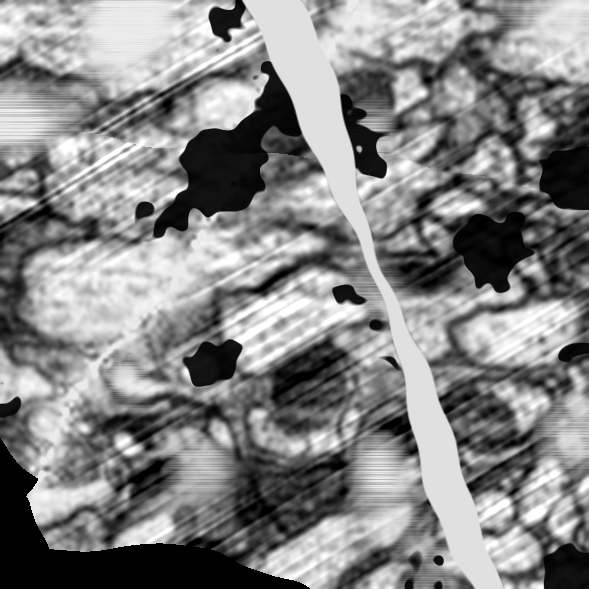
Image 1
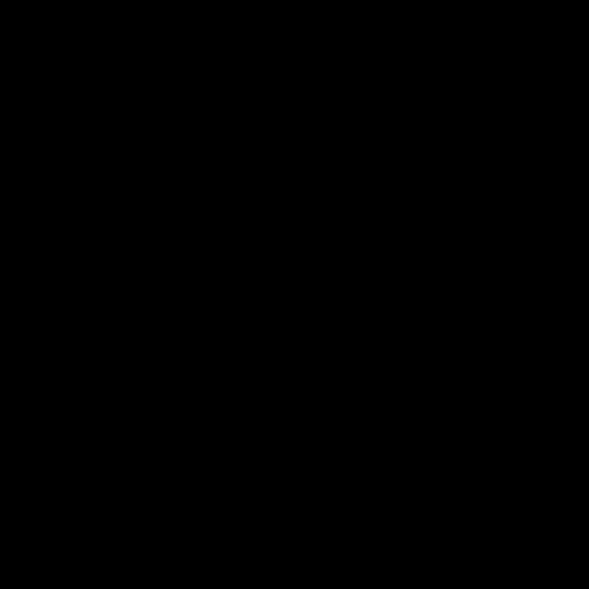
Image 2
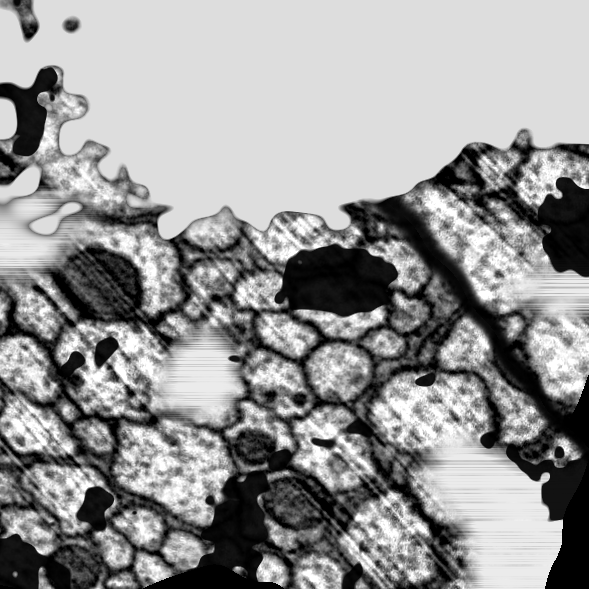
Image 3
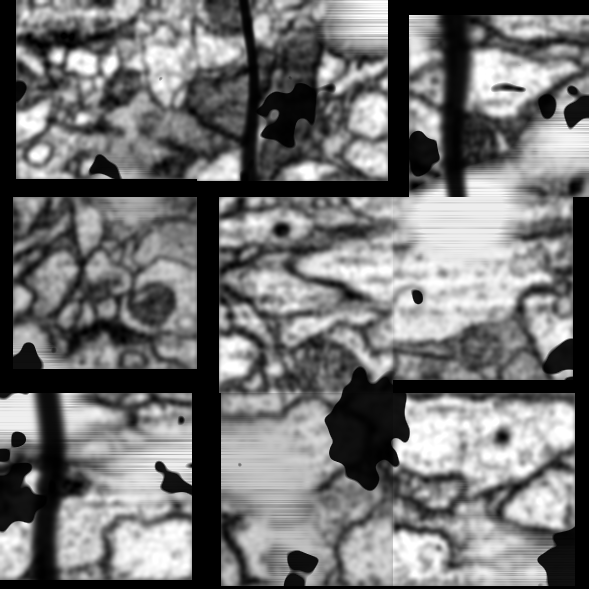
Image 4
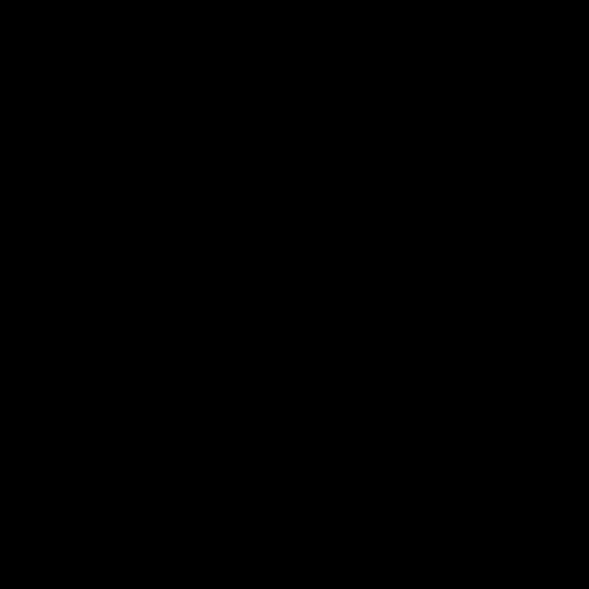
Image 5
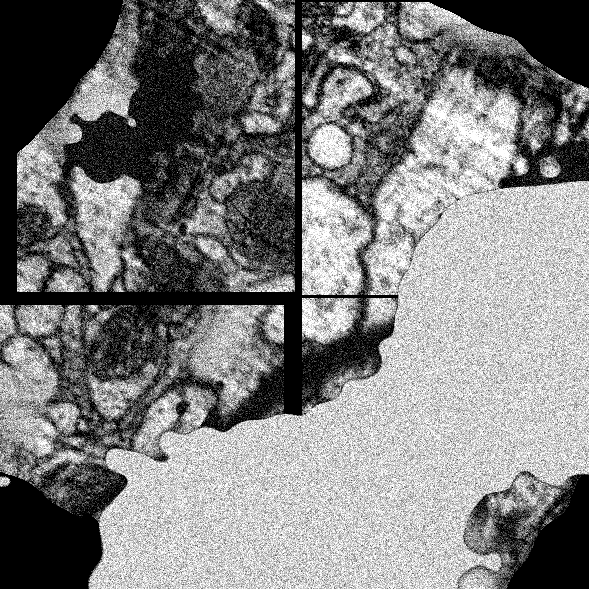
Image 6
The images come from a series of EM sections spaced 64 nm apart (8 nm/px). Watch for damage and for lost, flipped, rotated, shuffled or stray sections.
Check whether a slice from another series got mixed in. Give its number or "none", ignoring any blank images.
3

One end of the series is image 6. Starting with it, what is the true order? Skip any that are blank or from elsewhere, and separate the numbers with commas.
6, 1, 4

